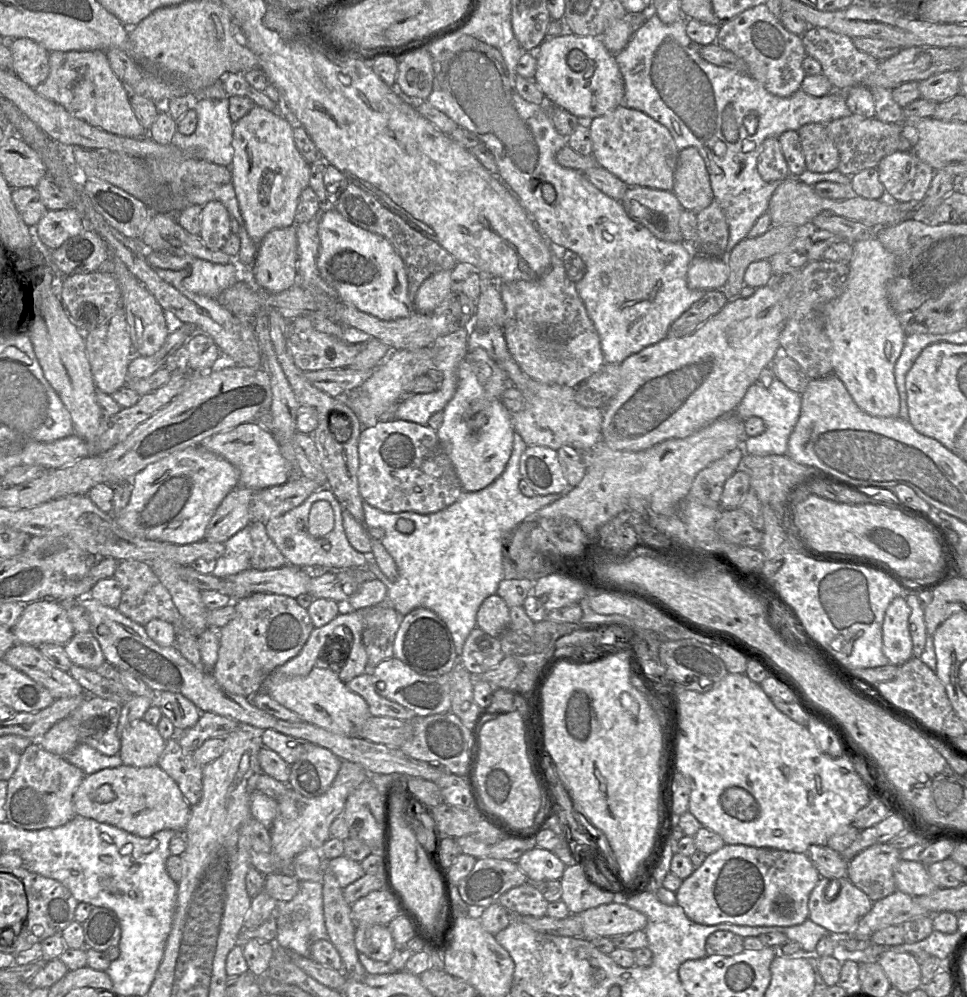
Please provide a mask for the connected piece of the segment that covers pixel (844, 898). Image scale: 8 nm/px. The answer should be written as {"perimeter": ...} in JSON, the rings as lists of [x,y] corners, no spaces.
{"perimeter":[[[821,877],[809,896],[809,919],[828,930],[833,936],[849,936],[858,921],[871,910],[872,904],[870,898],[847,877],[840,879]]]}

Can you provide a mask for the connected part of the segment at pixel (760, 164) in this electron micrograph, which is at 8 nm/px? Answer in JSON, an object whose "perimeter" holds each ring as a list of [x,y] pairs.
{"perimeter":[[[768,137],[763,141],[757,160],[757,169],[766,182],[784,180],[789,177],[790,172],[778,137]]]}

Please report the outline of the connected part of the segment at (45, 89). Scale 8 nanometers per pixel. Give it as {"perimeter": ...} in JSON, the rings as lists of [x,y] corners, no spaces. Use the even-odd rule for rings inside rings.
{"perimeter":[[[51,51],[49,74],[35,91],[63,106],[71,115],[106,132],[129,138],[140,138],[148,131],[137,120],[130,104],[129,89],[110,67],[105,51]]]}

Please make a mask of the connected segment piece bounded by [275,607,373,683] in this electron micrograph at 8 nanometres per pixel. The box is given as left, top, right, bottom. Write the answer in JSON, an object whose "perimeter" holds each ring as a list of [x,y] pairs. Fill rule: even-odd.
{"perimeter":[[[373,607],[343,609],[326,625],[321,628],[314,627],[301,651],[275,671],[287,676],[306,676],[314,667],[328,668],[335,672],[343,683],[363,674],[367,671],[368,657],[362,642],[362,632],[365,628],[364,614],[369,609]]]}

